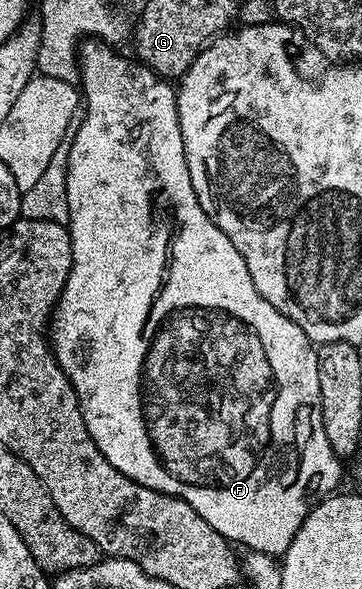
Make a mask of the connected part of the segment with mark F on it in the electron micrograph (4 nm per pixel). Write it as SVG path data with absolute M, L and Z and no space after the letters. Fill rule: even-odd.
M86 40L77 47L80 93L84 99L84 113L81 115L83 123L72 142L67 162L67 200L70 214L68 229L70 243L72 244L72 268L70 275L66 277L62 295L59 296L58 304L55 306L54 313L48 323L48 341L54 351L54 359L60 364L60 368L66 373L71 384L74 385L74 391L84 416L84 424L88 428L88 436L92 436L96 448L100 448L100 452L108 460L108 464L112 464L112 468L124 472L124 476L136 480L136 484L144 484L153 490L183 498L195 512L204 516L204 520L208 520L208 524L212 524L212 528L216 528L216 532L220 532L220 536L224 536L227 542L237 544L239 547L241 547L240 545L247 546L245 549L255 554L281 556L286 553L288 544L292 544L292 536L296 536L300 524L304 524L306 513L309 512L310 507L323 496L335 493L341 487L338 485L342 482L343 463L332 452L332 448L328 444L328 436L324 436L320 380L318 379L318 352L315 343L311 342L310 337L292 319L281 314L276 308L272 308L272 304L268 304L268 300L264 300L264 296L260 296L260 292L256 292L256 284L252 284L252 276L248 272L248 264L244 264L244 256L240 256L240 252L236 252L236 244L232 244L232 240L228 240L228 236L224 232L220 232L220 228L216 228L216 224L208 216L208 212L204 212L204 208L200 208L196 188L192 188L192 176L188 176L188 160L184 156L184 136L180 132L178 95L175 87L169 81L163 80L158 74L153 73L149 66L139 64L134 60L129 62L128 59L121 58L114 50L117 49L113 45L99 40Z

